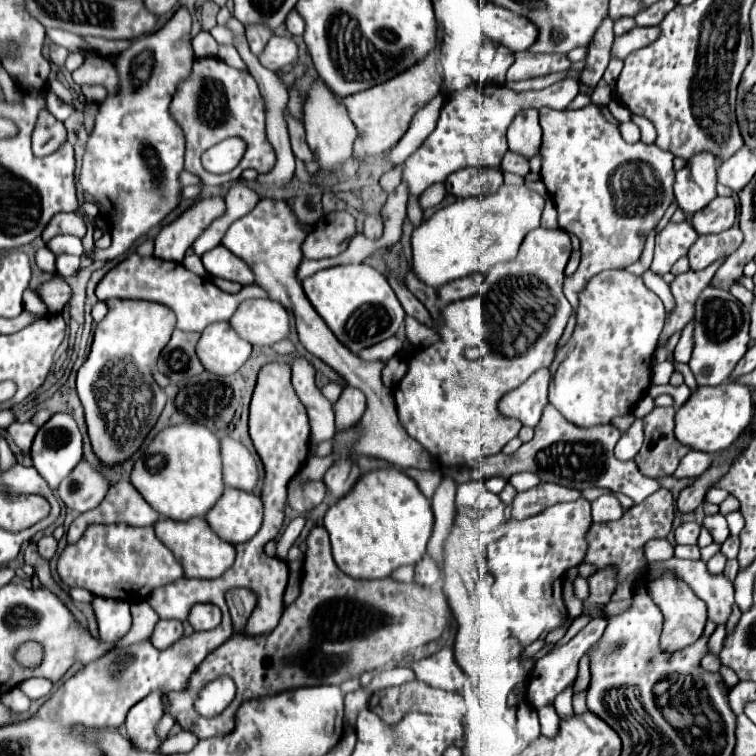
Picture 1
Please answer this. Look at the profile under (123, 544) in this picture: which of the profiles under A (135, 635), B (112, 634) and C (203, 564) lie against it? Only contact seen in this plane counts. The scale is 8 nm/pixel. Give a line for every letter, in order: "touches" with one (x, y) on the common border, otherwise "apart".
A: touches (137, 601)
B: touches (113, 598)
C: touches (169, 550)

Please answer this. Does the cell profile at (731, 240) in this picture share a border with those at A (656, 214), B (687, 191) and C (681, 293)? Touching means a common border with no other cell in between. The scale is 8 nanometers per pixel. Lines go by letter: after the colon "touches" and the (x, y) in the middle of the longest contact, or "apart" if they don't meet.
A: apart
B: apart
C: touches (706, 266)

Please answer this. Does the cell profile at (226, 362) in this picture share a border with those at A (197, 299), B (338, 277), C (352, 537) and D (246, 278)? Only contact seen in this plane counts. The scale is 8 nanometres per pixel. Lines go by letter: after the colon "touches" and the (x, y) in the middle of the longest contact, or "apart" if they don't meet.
A: touches (213, 322)
B: apart
C: apart
D: apart

